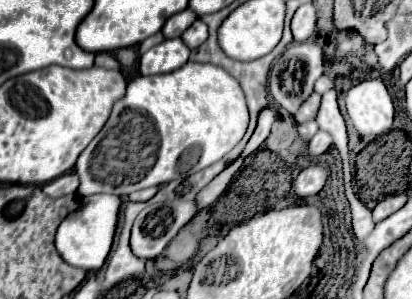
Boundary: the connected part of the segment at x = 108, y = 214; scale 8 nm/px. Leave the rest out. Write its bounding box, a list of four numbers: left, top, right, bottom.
[55,194,121,270]

